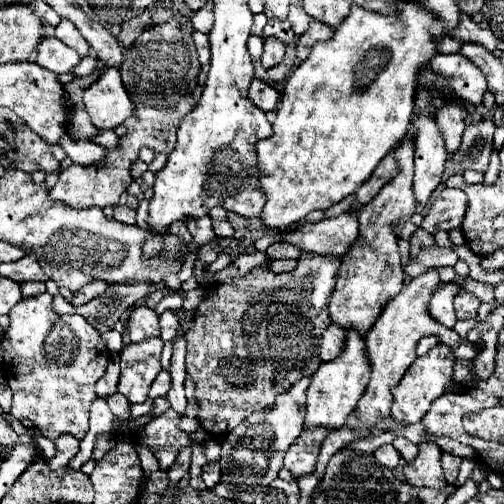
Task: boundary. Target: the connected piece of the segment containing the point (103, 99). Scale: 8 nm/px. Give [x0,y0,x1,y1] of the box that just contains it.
[83,68,133,130]

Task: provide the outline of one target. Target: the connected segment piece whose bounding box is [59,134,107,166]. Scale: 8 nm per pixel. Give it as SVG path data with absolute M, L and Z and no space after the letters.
M69 134L61 136L59 144L75 164L85 164L85 166L101 162L107 152L103 146L97 146L91 140L73 140Z

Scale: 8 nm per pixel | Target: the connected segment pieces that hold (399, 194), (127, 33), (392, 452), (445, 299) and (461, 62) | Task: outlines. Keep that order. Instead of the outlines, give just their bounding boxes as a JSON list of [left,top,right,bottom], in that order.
[[329,126,417,336],[117,10,151,48],[375,444,401,470],[429,282,459,328],[433,52,487,106]]

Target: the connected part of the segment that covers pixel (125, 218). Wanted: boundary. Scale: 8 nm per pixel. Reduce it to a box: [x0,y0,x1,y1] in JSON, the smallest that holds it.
[113,206,135,224]

